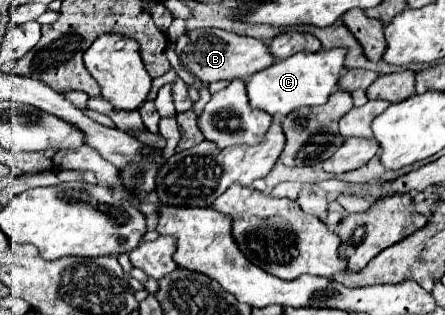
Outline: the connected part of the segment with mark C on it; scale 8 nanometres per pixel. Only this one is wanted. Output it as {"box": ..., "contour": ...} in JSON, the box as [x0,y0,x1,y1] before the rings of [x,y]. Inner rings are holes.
{"box":[246,48,348,114],"contour":[[[332,48],[318,52],[298,52],[286,60],[274,62],[270,68],[264,68],[246,80],[246,92],[254,108],[266,110],[268,114],[290,114],[302,106],[326,104],[332,90],[338,86],[338,80],[344,72],[348,48]]]}

